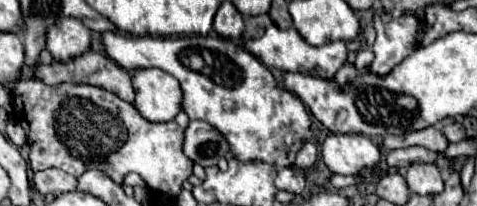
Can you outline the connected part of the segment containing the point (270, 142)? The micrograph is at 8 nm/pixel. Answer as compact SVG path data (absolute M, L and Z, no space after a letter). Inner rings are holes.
M103 32L101 42L105 54L115 60L121 68L135 72L139 68L159 68L175 76L183 90L183 110L187 110L191 120L205 120L213 124L229 142L233 156L239 160L261 160L275 168L291 166L299 148L311 138L311 118L303 102L275 82L273 74L263 66L253 54L245 52L241 46L235 46L225 38L209 36L181 36L181 38L155 38L155 36L137 36L125 38L113 32Z

